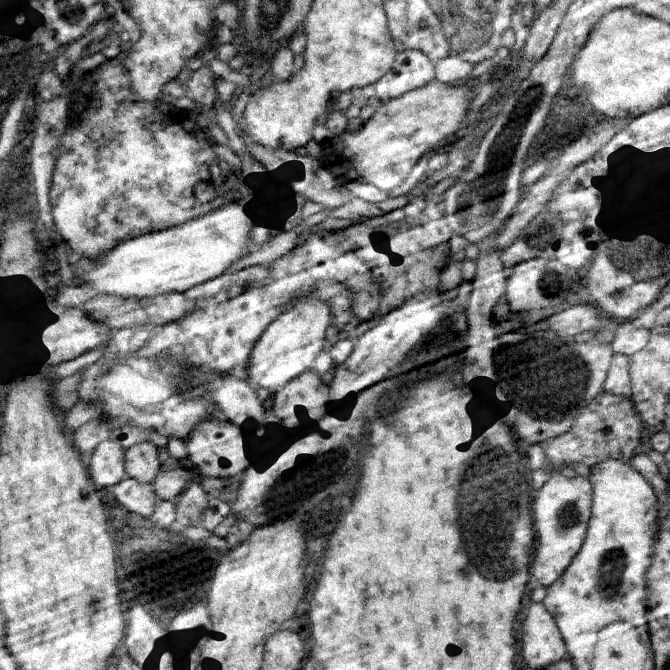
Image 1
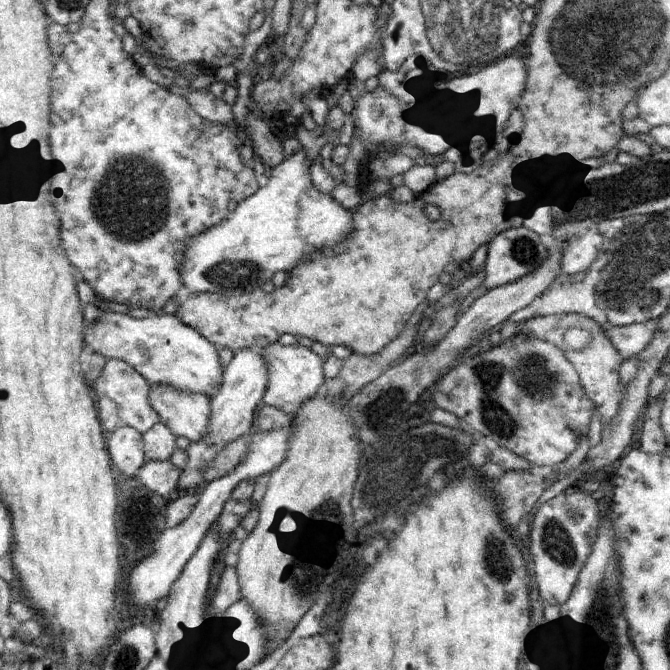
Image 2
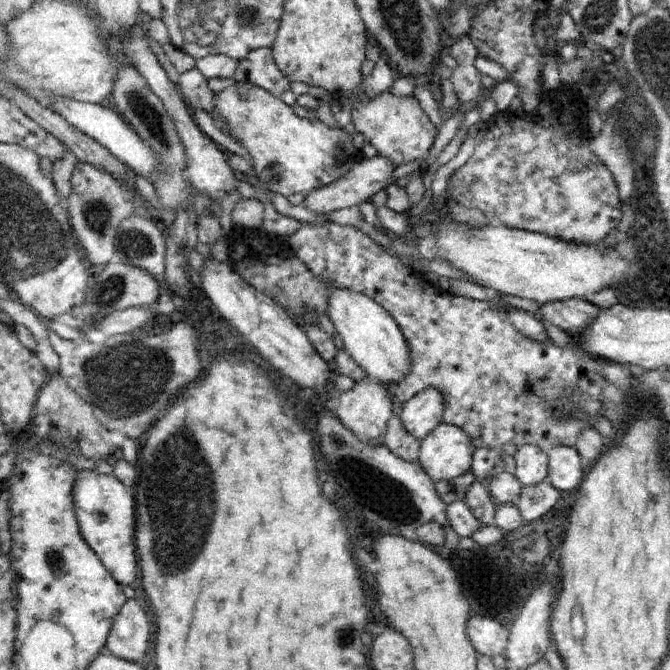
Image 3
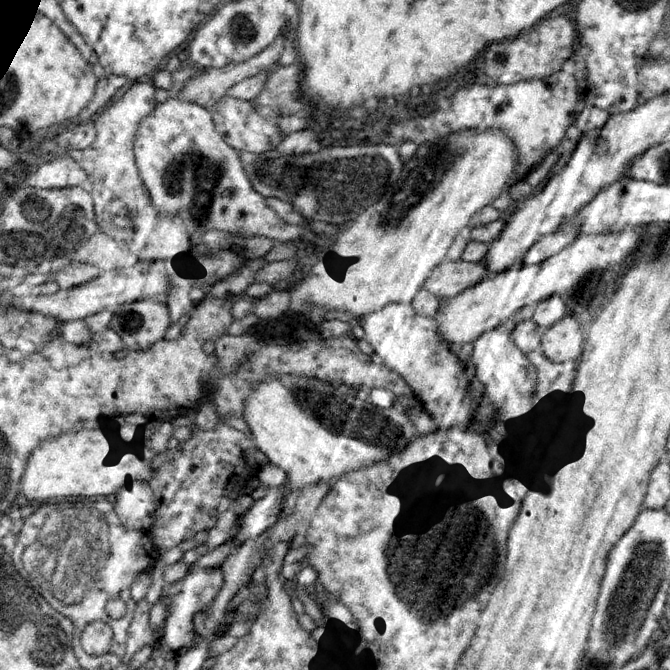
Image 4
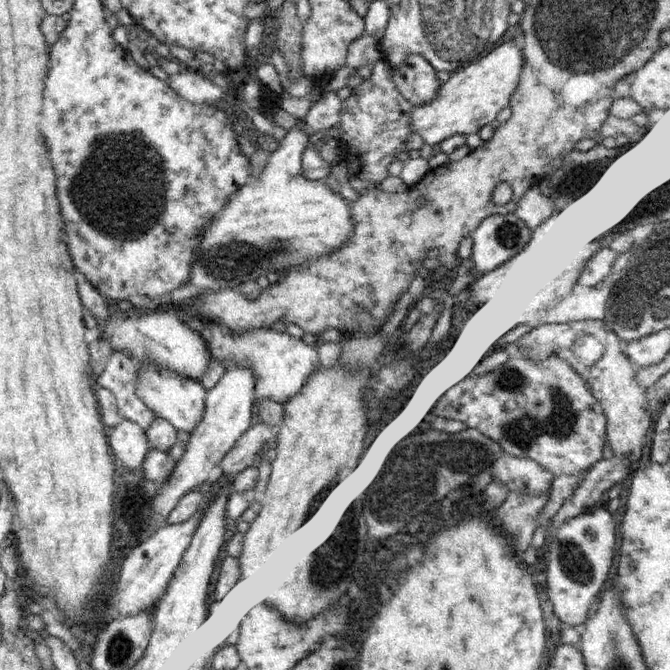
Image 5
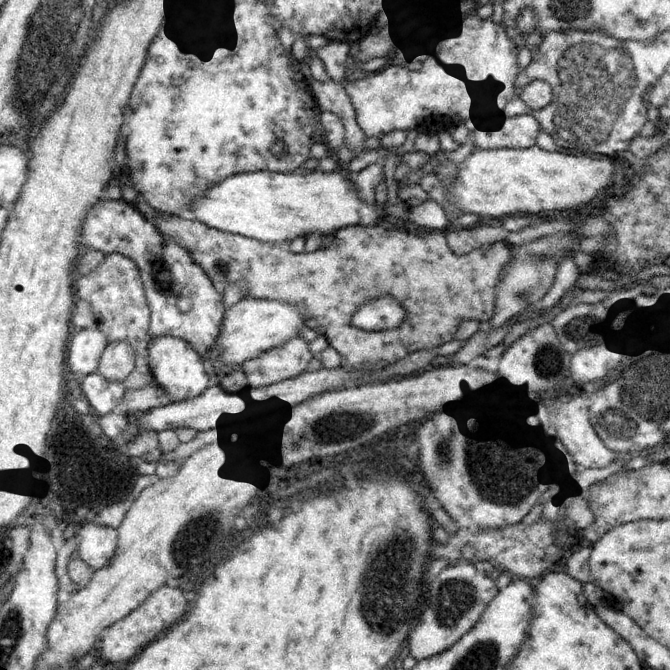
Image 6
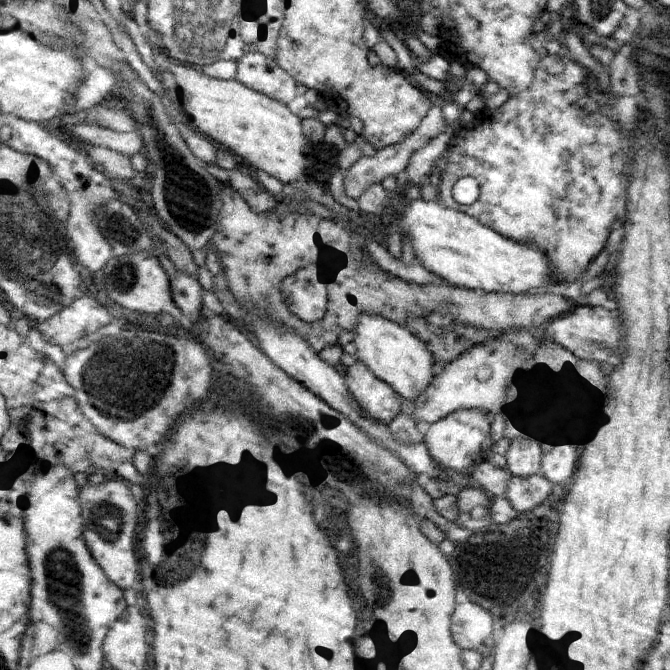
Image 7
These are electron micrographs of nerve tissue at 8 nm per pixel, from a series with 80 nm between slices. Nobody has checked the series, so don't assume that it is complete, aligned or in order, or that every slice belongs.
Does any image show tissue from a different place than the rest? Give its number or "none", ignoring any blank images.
none

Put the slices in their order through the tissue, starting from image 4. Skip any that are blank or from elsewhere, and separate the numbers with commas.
4, 5, 2, 6, 7, 1, 3

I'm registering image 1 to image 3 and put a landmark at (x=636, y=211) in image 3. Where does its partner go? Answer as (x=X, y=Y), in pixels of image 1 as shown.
(x=33, y=211)

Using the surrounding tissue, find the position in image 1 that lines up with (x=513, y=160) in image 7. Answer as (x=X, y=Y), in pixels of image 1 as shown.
(x=156, y=160)

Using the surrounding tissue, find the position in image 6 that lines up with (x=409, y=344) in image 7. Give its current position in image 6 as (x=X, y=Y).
(x=263, y=311)

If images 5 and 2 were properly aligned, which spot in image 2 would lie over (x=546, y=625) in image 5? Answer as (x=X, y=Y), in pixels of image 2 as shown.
(x=532, y=610)

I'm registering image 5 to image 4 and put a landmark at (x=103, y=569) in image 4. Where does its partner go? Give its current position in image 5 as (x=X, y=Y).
(x=419, y=15)

